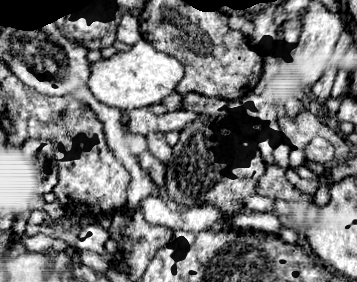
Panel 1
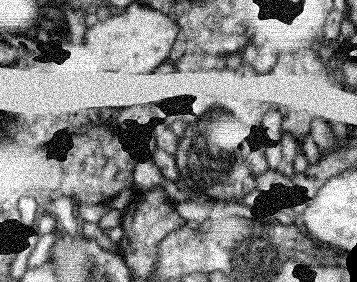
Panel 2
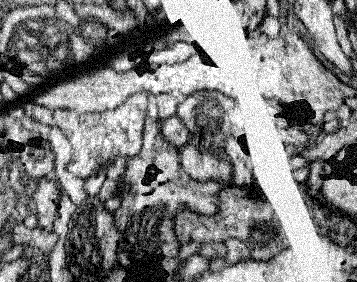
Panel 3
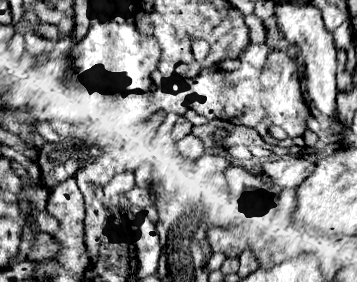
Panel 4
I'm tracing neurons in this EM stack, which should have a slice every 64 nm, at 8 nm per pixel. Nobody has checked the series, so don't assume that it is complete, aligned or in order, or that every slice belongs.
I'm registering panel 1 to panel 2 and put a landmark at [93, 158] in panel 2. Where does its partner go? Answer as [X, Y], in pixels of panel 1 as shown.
[87, 167]

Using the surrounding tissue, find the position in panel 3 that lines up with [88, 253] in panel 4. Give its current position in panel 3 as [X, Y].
[52, 244]

